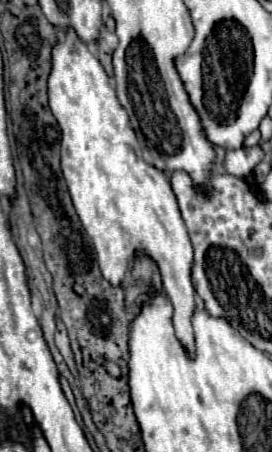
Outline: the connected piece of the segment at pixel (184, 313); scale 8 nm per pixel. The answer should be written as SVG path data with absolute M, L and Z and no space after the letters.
M72 28L66 32L64 42L58 42L52 50L52 72L48 78L48 102L62 130L62 172L68 184L68 192L72 196L76 214L86 234L94 242L94 250L98 256L102 276L110 284L120 286L130 262L136 256L150 256L160 270L164 294L174 306L176 336L180 344L184 346L186 354L194 358L192 314L196 310L196 300L194 300L194 286L190 280L190 268L194 262L194 254L192 254L192 244L190 244L184 220L178 210L176 196L172 192L168 176L162 170L144 162L142 148L134 136L134 130L130 128L126 110L118 104L116 92L108 84L108 76L102 64L98 62L96 56L88 52L86 44L76 36Z

